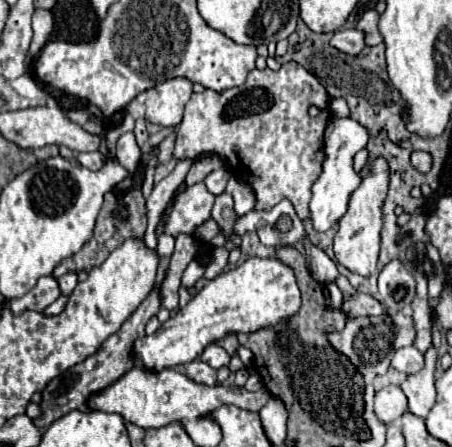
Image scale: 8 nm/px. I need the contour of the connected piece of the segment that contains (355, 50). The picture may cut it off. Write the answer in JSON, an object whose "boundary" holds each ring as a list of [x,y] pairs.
{"boundary":[[[342,29],[342,31],[336,31],[334,37],[330,39],[330,43],[338,51],[344,51],[348,55],[358,55],[366,47],[364,31],[360,31],[360,29]]]}

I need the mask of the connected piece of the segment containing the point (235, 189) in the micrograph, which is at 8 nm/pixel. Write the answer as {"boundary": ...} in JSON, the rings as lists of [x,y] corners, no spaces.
{"boundary":[[[232,177],[232,179],[228,181],[226,191],[234,197],[234,211],[236,211],[238,215],[244,215],[244,213],[248,213],[248,211],[254,209],[256,197],[254,197],[252,187],[248,187],[248,183],[238,181],[238,179]]]}

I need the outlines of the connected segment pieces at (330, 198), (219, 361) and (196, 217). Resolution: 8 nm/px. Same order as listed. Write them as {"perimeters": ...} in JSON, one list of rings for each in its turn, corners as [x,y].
{"perimeters":[[[[332,117],[328,131],[324,135],[324,165],[322,173],[312,185],[312,201],[310,201],[310,217],[314,221],[316,231],[328,231],[348,209],[350,195],[360,185],[360,175],[354,171],[354,155],[368,145],[368,129],[354,119]]],[[[216,343],[208,345],[204,349],[204,353],[200,355],[200,359],[206,361],[212,369],[220,369],[220,367],[226,367],[230,363],[230,355],[220,345],[216,345]]],[[[204,181],[196,185],[182,183],[176,189],[176,197],[170,201],[170,213],[162,213],[156,235],[168,233],[178,237],[180,233],[194,235],[194,231],[210,219],[210,211],[214,205],[214,195],[204,187]]]]}

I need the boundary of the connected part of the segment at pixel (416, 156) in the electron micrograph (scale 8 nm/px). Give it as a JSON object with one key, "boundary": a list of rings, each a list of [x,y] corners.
{"boundary":[[[414,151],[410,155],[410,165],[420,173],[428,173],[432,167],[432,155],[426,151]]]}

